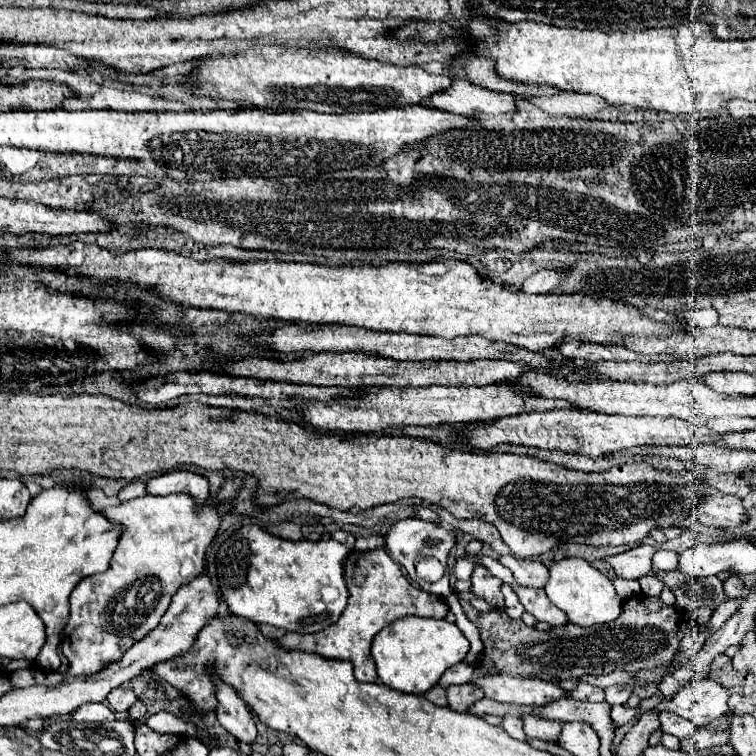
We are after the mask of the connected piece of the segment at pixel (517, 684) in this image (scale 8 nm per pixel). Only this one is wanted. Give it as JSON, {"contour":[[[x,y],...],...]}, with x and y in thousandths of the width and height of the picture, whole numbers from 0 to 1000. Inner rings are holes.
{"contour":[[[643,893],[643,896],[627,896],[622,903],[640,911],[643,922],[648,925],[683,930],[683,933],[714,933],[714,930],[728,930],[728,925],[749,922],[743,909],[728,901],[717,901],[717,898]]]}

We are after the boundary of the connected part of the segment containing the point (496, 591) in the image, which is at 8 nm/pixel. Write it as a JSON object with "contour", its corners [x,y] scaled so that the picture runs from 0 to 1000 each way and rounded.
{"contour":[[[630,750],[630,755],[624,758],[624,776],[622,776],[622,782],[630,790],[640,792],[653,806],[664,806],[667,803],[667,790],[664,790],[661,776],[664,776],[664,769],[651,763],[640,750]]]}

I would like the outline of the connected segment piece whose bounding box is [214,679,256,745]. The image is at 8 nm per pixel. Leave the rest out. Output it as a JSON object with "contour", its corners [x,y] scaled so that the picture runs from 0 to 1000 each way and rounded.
{"contour":[[[283,898],[286,911],[288,911],[288,935],[286,946],[291,959],[307,970],[317,983],[336,983],[339,978],[339,959],[333,951],[333,943],[328,940],[325,930],[315,922],[304,906],[296,906],[294,901]]]}

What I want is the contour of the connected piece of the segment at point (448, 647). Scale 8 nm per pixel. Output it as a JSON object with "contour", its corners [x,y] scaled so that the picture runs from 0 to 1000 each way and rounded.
{"contour":[[[537,816],[516,829],[505,832],[492,848],[492,869],[497,877],[500,898],[526,914],[558,919],[571,911],[585,890],[603,877],[608,877],[622,858],[622,851],[611,835],[593,824],[590,819],[563,819],[563,816]]]}

